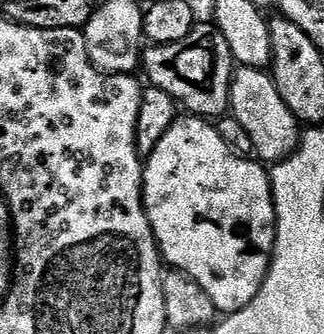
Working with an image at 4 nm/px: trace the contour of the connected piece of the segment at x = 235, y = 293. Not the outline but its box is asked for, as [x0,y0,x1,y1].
[143,117,275,313]

